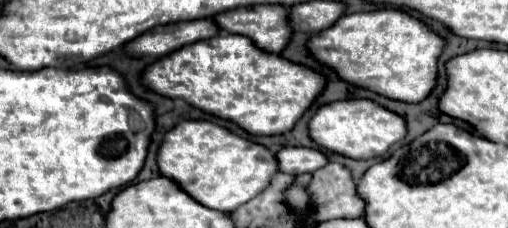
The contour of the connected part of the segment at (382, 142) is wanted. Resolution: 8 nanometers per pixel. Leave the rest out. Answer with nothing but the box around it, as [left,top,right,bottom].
[309,100,407,160]

